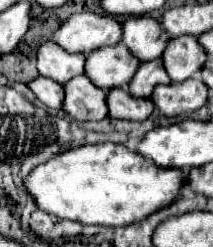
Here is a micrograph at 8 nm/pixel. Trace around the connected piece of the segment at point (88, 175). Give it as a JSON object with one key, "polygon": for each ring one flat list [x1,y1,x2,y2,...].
{"polygon":[[96,143,50,157,36,165,22,183,38,209,50,215,82,225,124,227,170,205,182,193,182,171,166,171,154,167,154,163,142,163,124,145]]}

